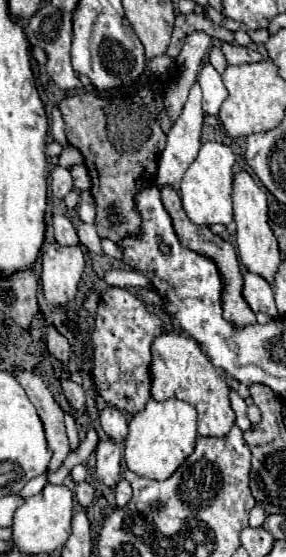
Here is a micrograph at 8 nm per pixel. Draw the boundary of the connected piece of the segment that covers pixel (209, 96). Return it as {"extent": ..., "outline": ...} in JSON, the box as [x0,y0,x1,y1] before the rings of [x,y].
{"extent":[199,64,227,114],"outline":[[[205,64],[203,70],[199,72],[199,84],[201,84],[201,90],[203,90],[203,110],[205,114],[217,114],[223,100],[227,98],[227,90],[221,82],[221,76],[219,72],[211,66],[211,64]]]}

